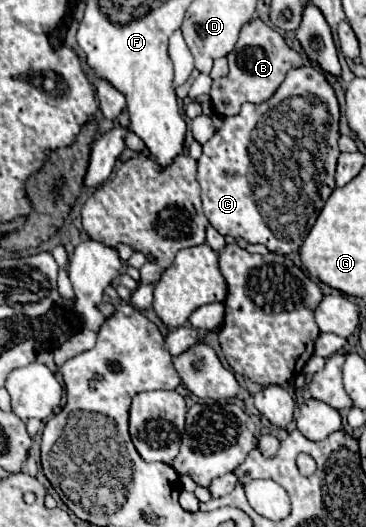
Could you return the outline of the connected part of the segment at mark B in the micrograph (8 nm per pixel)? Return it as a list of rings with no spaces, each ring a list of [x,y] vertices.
[[[255,20],[255,22],[249,22],[247,26],[243,26],[241,36],[235,44],[235,50],[231,54],[227,54],[227,60],[229,60],[229,74],[225,78],[215,80],[213,88],[211,88],[213,110],[219,116],[237,114],[245,102],[261,104],[261,102],[269,100],[277,92],[281,82],[285,80],[287,72],[291,68],[301,66],[301,56],[295,50],[291,50],[285,44],[285,40],[275,30],[265,26],[261,20]]]

